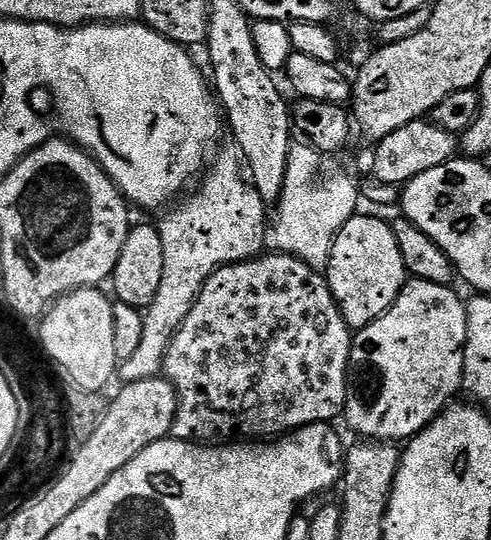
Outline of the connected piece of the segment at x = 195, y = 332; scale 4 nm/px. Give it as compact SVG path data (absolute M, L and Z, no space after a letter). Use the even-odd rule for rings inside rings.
M266 252L246 262L221 266L204 284L196 304L192 304L192 312L188 312L188 320L184 320L168 348L164 376L178 393L178 411L174 417L173 437L182 442L197 442L200 446L237 444L243 440L273 440L289 434L291 430L299 430L317 422L330 424L333 423L333 418L341 419L346 408L346 389L350 383L351 341L351 328L342 319L342 313L338 310L325 277L308 264L296 260L291 254Z

